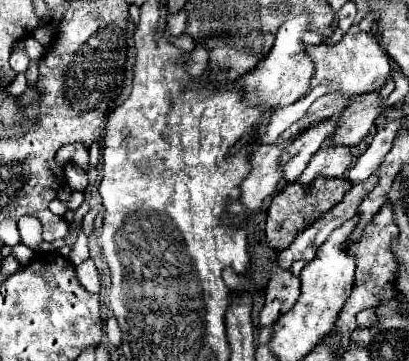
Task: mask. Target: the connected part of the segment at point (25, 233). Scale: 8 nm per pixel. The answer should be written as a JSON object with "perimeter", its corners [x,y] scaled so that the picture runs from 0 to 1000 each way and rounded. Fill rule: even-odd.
{"perimeter":[[[59,596],[42,615],[51,673],[64,679],[83,698],[93,695],[95,681],[105,670],[103,623],[95,609],[73,596]]]}

